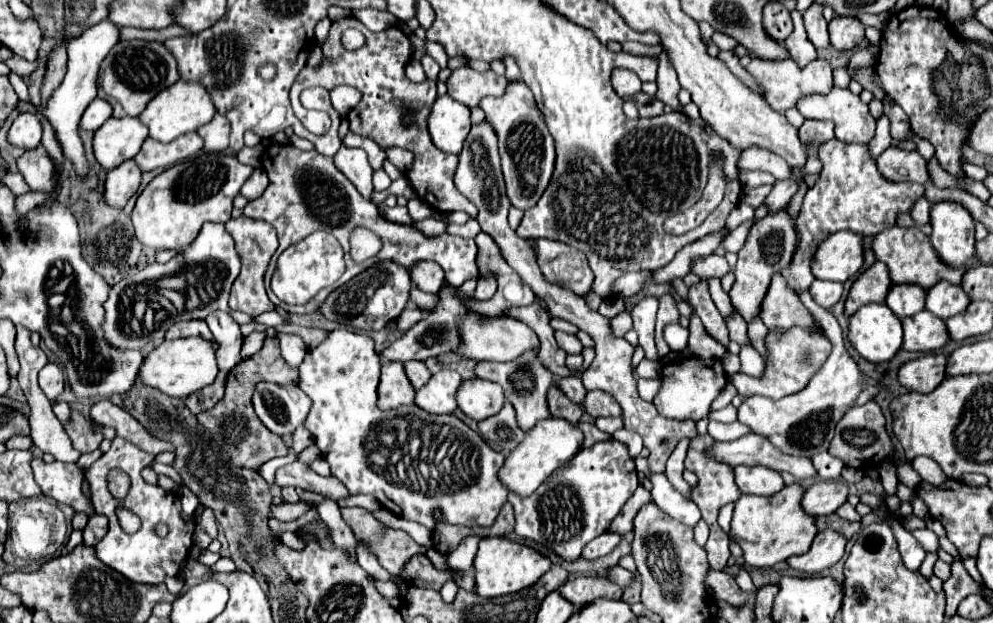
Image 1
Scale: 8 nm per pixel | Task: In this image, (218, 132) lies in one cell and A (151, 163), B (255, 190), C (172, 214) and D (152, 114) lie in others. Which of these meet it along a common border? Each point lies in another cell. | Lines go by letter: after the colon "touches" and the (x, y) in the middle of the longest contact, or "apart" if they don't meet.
A: touches (202, 140)
B: apart
C: touches (213, 151)
D: touches (207, 122)

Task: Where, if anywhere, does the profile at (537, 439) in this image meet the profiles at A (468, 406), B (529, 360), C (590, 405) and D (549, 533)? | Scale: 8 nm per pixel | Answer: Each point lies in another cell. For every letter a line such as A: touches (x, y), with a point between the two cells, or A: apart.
A: apart
B: touches (536, 422)
C: apart
D: touches (546, 478)

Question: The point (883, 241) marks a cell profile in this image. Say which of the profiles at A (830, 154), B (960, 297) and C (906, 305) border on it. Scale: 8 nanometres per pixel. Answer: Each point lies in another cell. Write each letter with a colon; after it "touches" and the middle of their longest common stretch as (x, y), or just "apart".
A: touches (885, 229)
B: touches (944, 280)
C: touches (911, 282)

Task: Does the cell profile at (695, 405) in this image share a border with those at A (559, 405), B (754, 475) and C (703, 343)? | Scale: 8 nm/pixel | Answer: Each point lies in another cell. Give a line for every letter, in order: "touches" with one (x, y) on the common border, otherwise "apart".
A: apart
B: apart
C: touches (699, 356)

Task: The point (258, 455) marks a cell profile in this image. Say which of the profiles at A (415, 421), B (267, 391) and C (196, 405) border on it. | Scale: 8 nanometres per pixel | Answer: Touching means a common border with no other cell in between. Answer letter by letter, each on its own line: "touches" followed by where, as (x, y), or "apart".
A: touches (298, 376)
B: touches (254, 408)
C: touches (218, 400)

